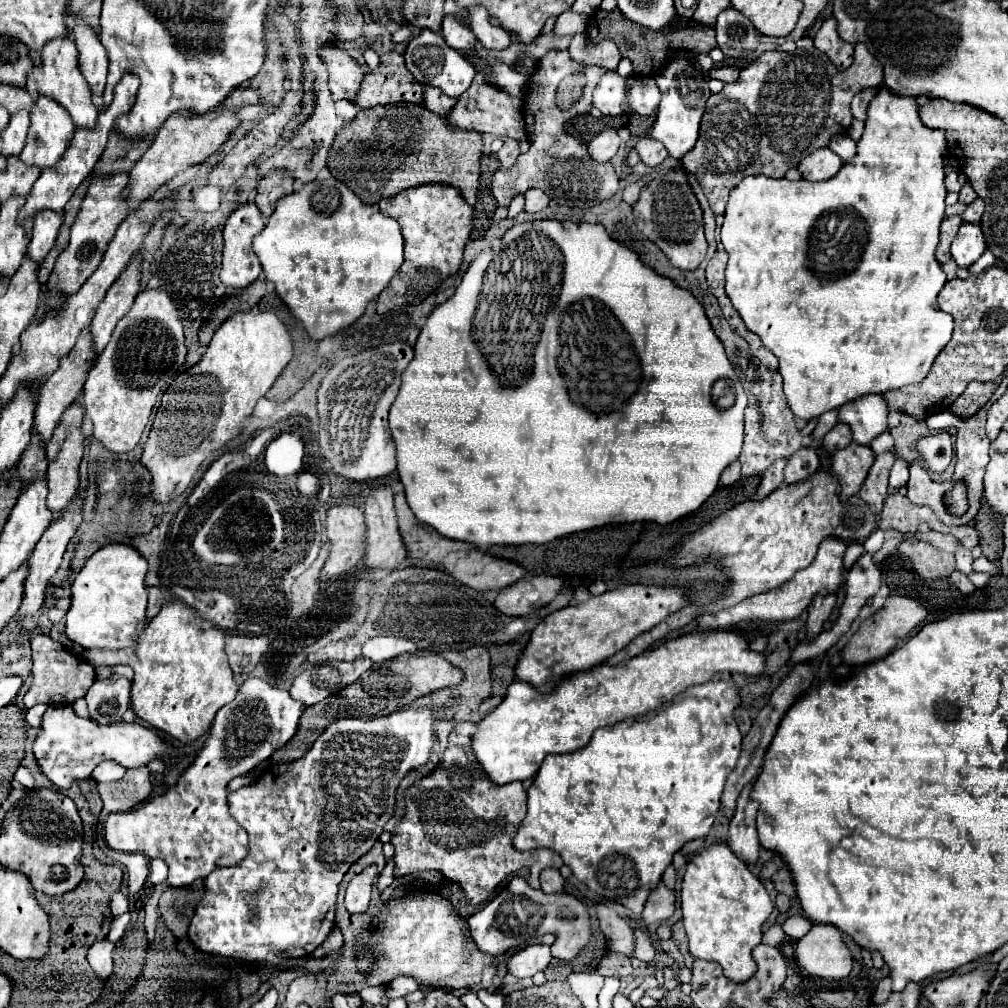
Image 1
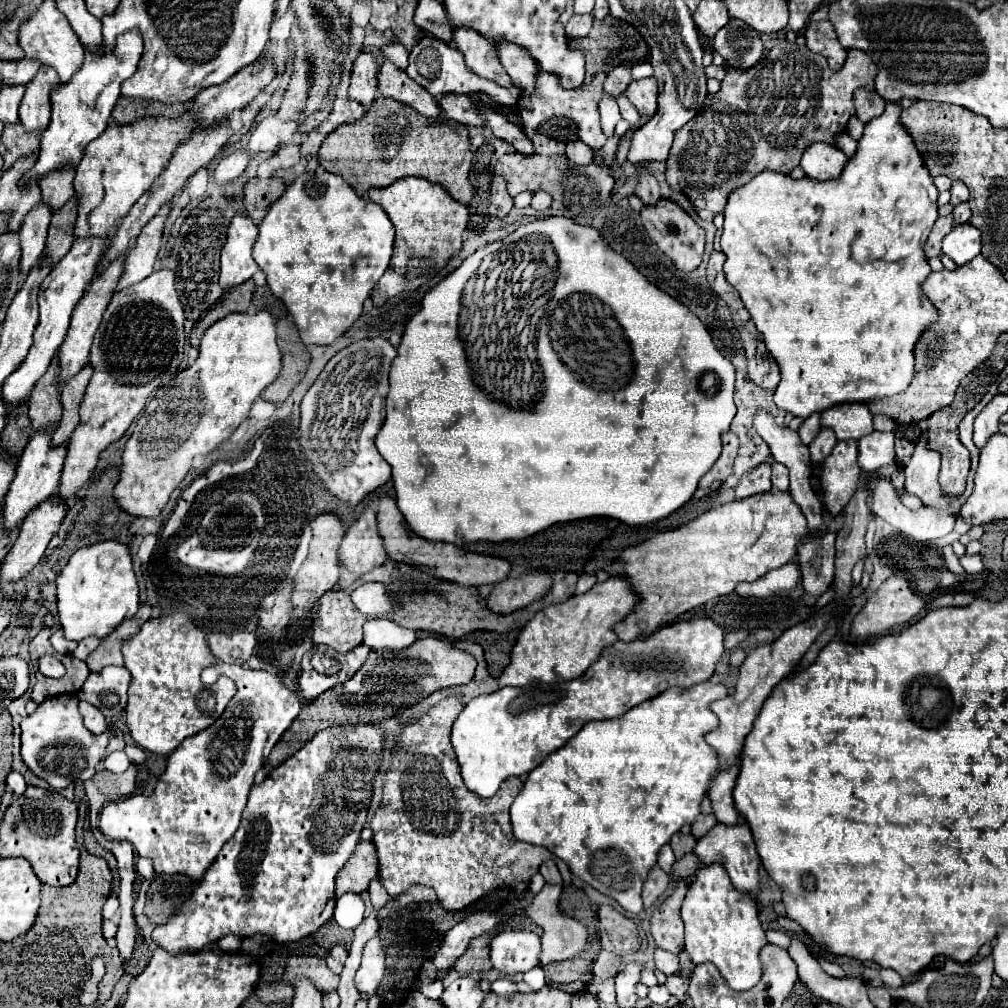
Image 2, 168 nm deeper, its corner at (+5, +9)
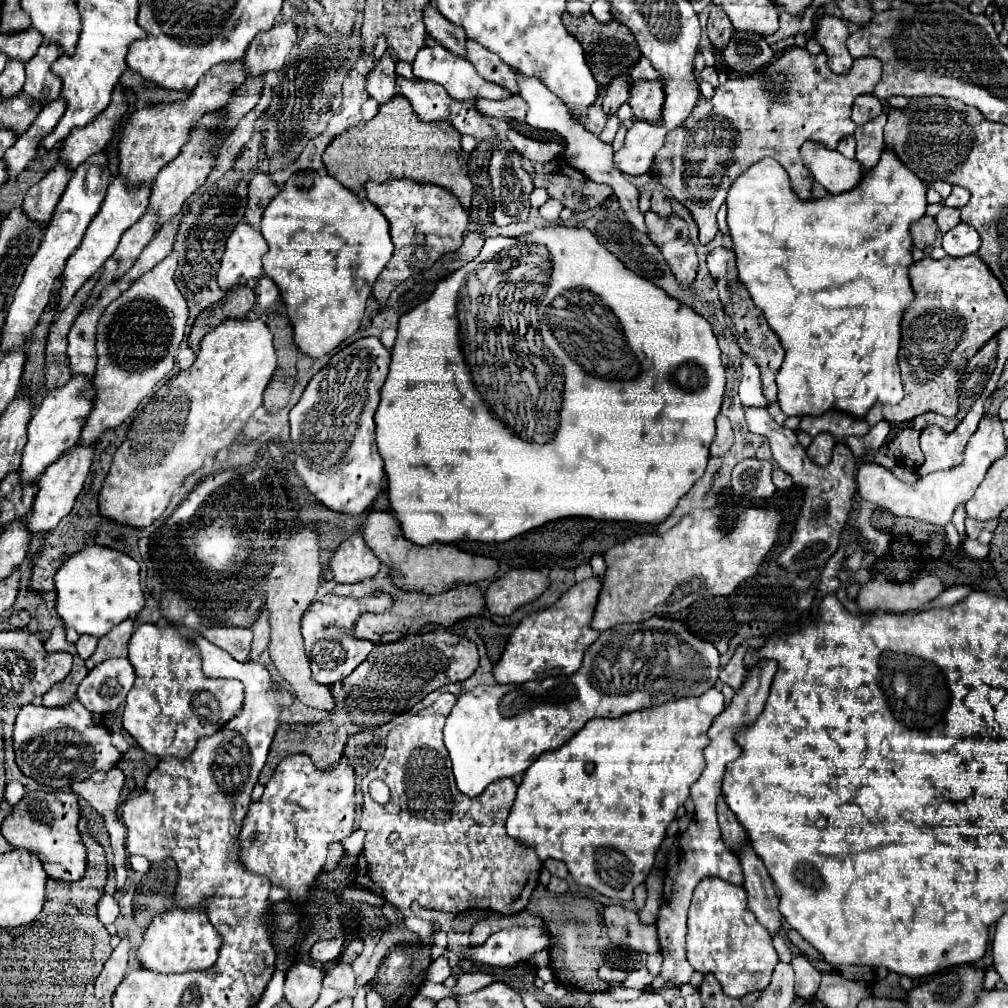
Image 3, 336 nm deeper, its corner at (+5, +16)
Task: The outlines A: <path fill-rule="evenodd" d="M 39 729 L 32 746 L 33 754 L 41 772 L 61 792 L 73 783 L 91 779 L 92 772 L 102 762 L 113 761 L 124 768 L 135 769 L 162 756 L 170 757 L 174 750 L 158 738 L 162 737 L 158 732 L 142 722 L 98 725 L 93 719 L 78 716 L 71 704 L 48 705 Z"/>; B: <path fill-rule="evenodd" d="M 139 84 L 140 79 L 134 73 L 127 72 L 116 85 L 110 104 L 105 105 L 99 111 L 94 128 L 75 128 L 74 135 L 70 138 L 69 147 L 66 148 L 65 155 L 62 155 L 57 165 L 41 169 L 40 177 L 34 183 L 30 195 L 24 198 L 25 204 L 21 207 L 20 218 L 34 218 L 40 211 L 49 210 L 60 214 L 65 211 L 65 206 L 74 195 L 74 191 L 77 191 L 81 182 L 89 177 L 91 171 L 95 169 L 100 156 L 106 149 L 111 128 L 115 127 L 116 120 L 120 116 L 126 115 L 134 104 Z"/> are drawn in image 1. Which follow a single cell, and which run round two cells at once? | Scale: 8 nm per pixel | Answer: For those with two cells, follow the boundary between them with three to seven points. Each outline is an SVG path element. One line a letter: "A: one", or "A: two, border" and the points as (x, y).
A: one
B: one

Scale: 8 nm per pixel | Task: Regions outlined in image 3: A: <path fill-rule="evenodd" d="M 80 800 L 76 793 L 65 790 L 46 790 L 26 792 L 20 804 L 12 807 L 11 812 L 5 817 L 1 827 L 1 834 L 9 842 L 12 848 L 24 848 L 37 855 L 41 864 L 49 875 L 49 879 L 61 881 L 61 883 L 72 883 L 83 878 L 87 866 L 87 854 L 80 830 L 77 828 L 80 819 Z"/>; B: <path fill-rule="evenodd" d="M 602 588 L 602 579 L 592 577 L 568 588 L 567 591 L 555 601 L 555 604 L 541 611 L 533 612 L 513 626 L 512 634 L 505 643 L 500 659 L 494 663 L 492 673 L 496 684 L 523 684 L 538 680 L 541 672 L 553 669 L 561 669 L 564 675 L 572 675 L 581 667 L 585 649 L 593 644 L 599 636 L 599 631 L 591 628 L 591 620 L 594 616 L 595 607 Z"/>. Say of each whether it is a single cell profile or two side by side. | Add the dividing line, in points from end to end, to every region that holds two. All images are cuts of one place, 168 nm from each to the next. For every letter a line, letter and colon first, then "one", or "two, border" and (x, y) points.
A: one
B: one

